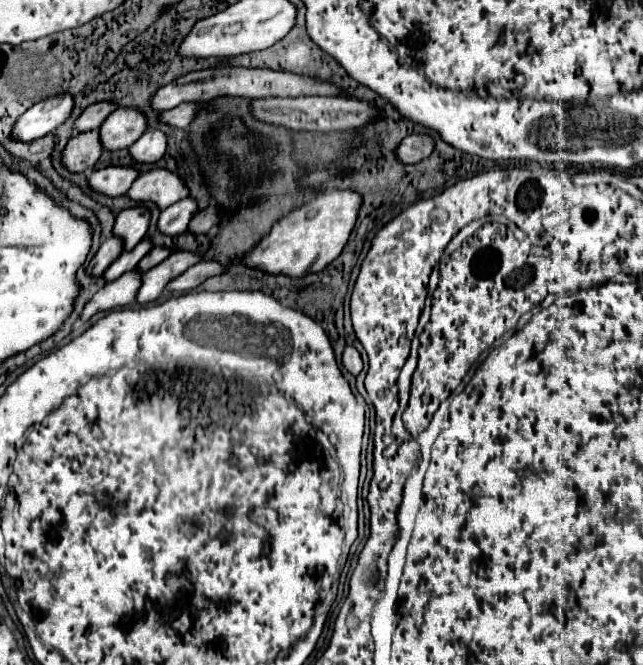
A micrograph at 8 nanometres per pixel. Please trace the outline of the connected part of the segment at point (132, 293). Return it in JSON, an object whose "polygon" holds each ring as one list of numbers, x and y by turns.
{"polygon":[[137,269,127,271,125,275,107,281,101,291,93,295,93,299,87,303,87,307,81,313,81,319,91,319,99,311,111,311,115,307,125,307,135,301,137,289,141,287,141,273]]}

